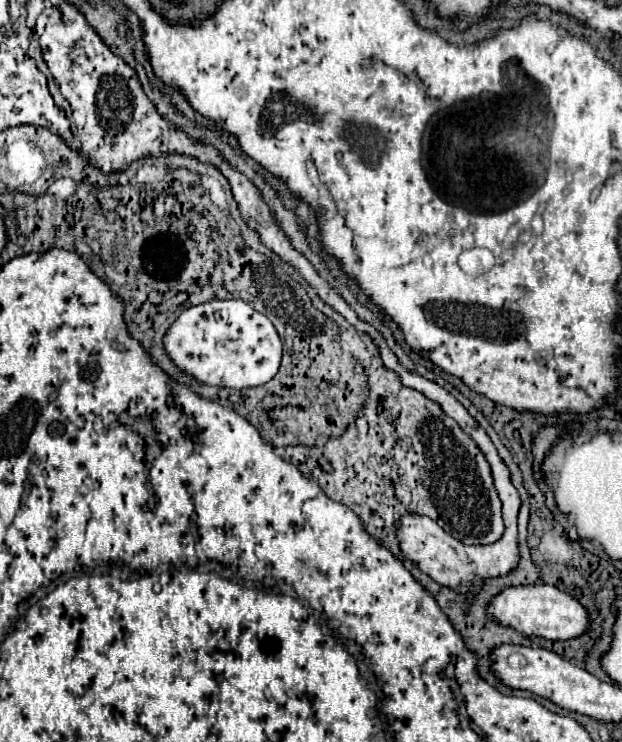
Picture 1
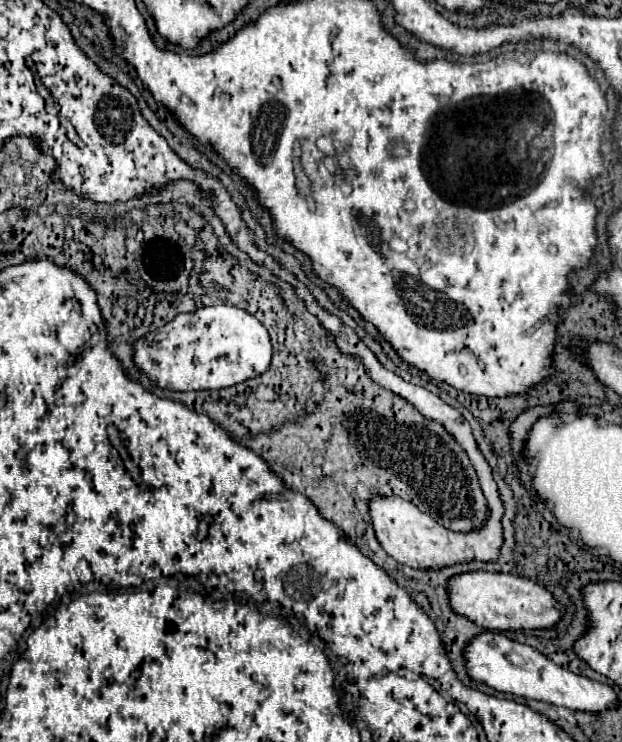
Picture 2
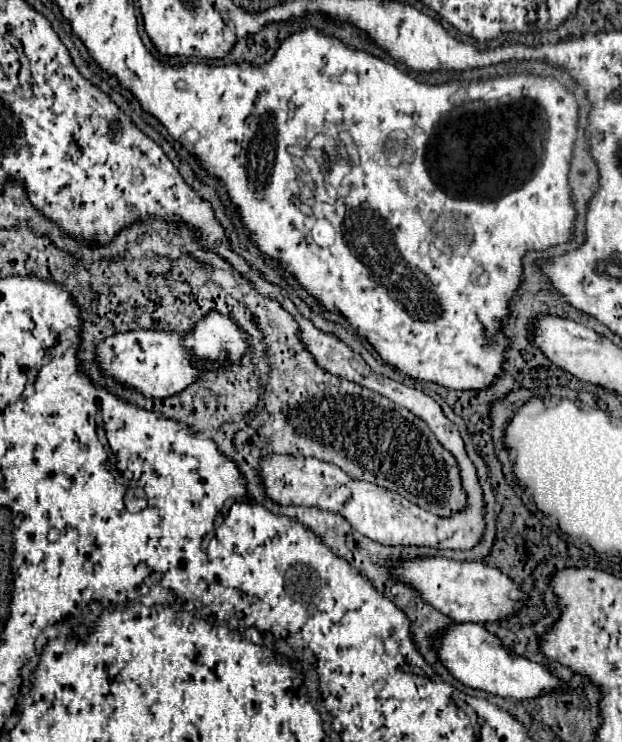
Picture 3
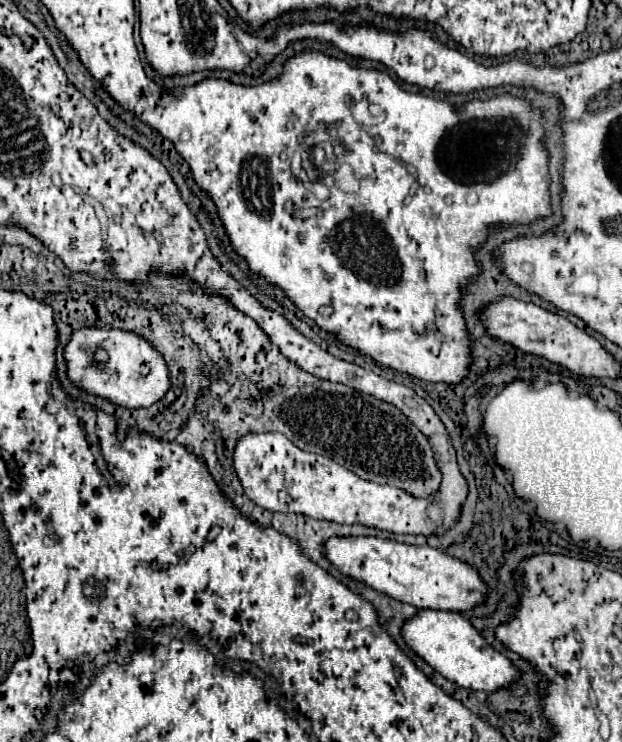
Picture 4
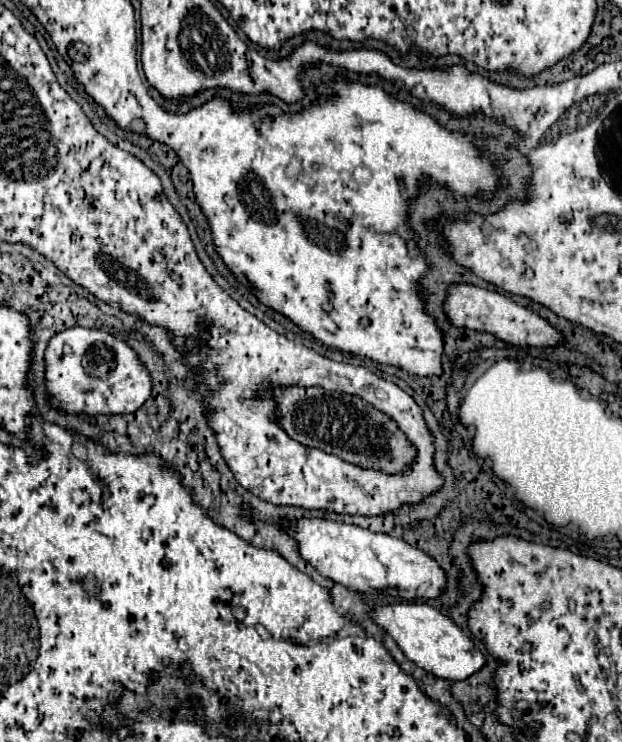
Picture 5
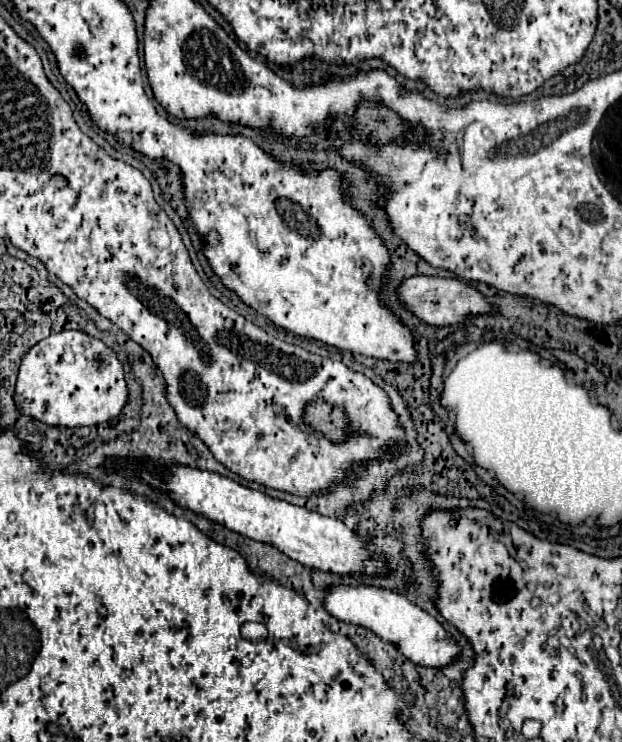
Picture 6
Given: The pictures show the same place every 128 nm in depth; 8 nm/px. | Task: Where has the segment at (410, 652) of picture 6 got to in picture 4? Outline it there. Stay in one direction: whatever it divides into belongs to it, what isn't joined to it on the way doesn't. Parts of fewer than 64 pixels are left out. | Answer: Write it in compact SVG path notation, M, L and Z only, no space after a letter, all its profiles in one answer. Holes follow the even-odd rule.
M422 608L416 612L416 616L404 620L400 632L402 632L404 642L424 662L428 662L438 674L458 684L460 688L494 692L518 680L520 676L518 670L512 666L512 662L504 654L488 646L484 638L474 630L474 626L466 618L462 618L458 612Z

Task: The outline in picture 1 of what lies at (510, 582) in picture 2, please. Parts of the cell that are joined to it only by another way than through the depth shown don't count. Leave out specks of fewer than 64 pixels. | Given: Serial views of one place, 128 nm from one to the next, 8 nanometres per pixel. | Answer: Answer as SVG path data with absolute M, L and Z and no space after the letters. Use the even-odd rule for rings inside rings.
M528 584L528 586L508 586L500 594L496 594L488 608L488 616L496 624L504 624L514 628L524 636L542 636L548 640L568 640L588 632L588 612L580 606L580 602L566 592L548 586L548 584Z

